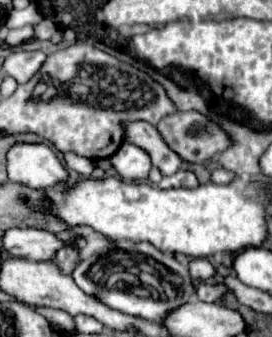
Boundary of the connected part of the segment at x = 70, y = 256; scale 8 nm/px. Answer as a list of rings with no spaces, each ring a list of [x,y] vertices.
[[[71,244],[59,248],[53,262],[57,264],[57,268],[59,268],[63,274],[71,276],[71,272],[73,272],[73,270],[79,266],[79,262],[81,262],[81,260],[79,260],[79,248],[77,248],[77,246],[71,246]]]

